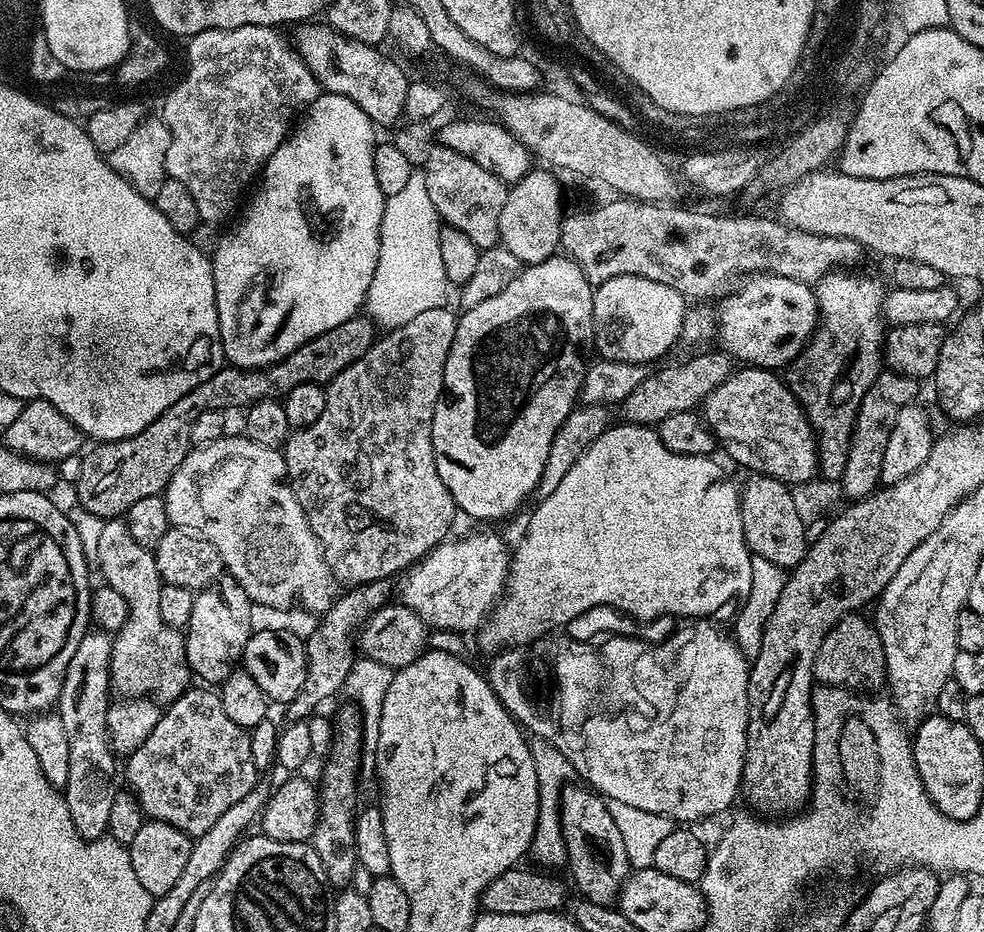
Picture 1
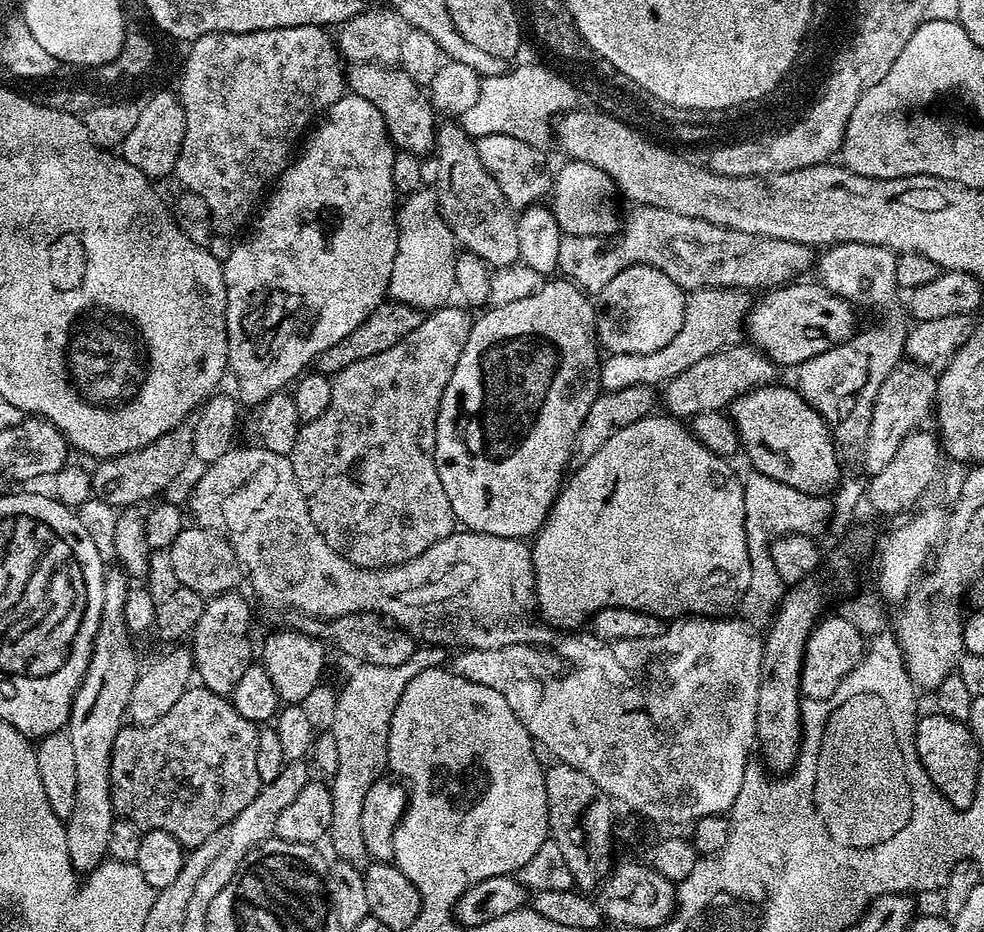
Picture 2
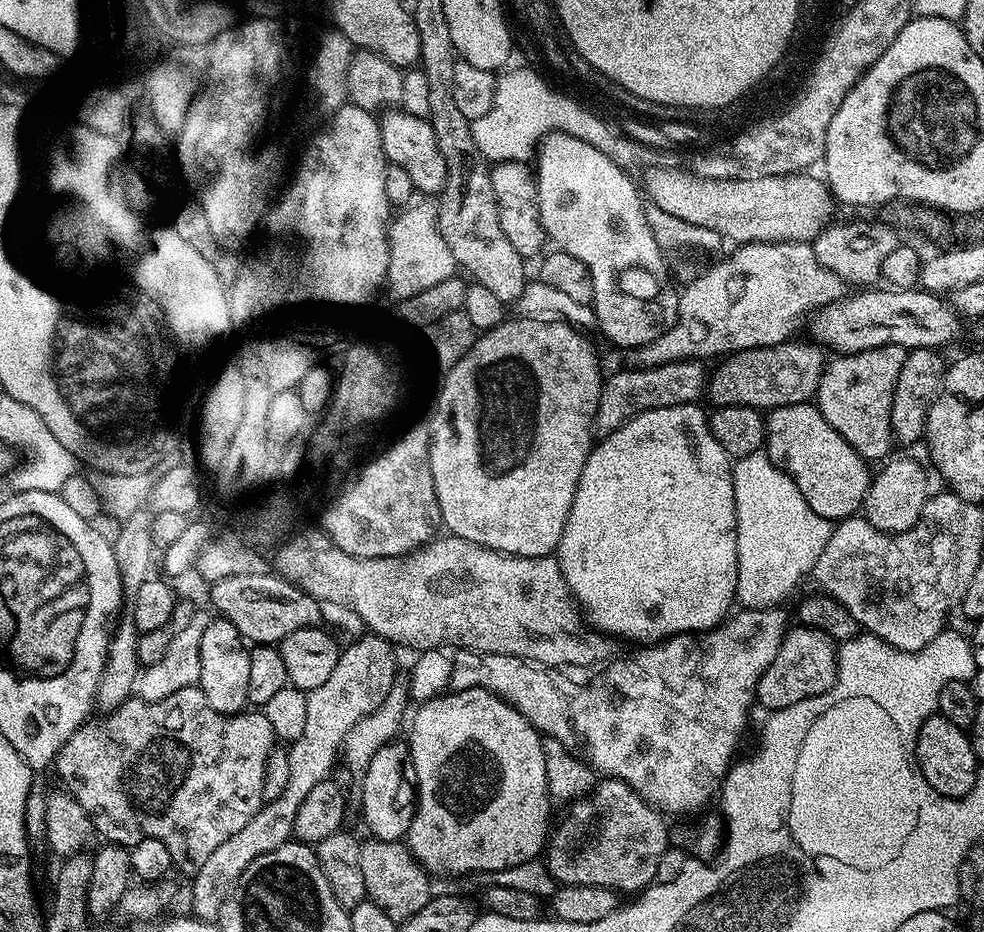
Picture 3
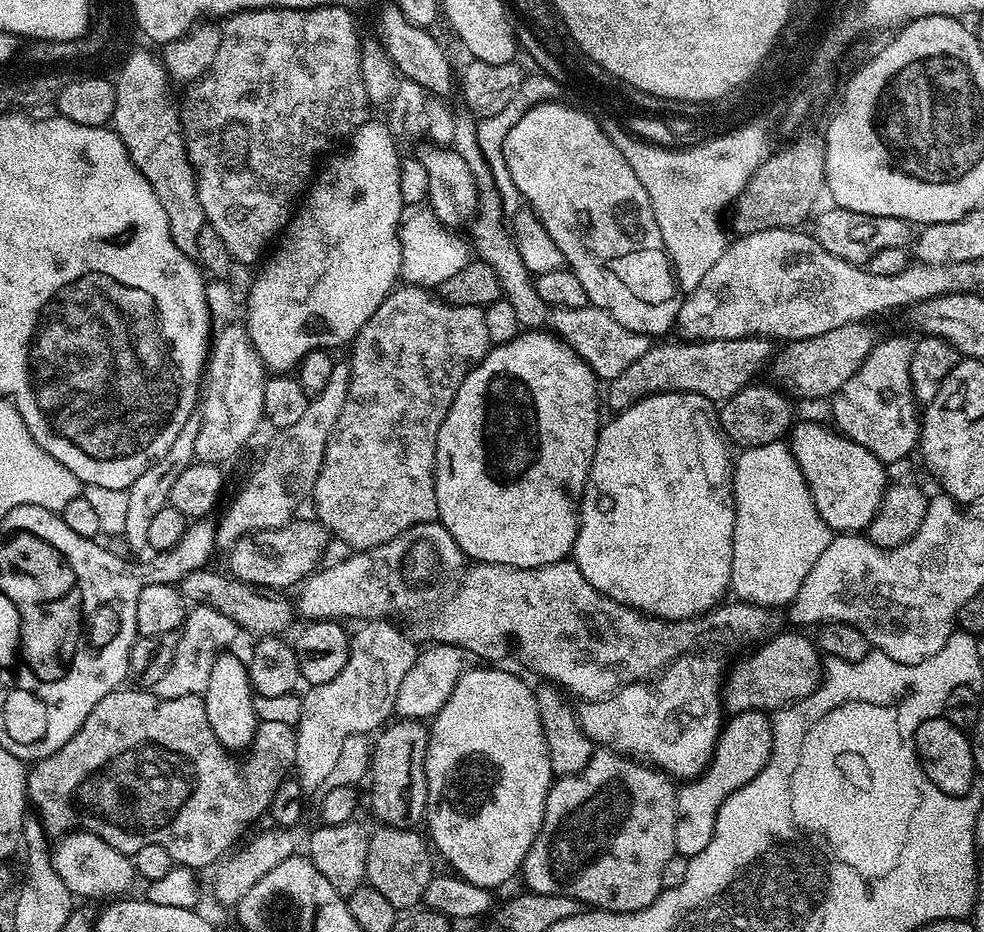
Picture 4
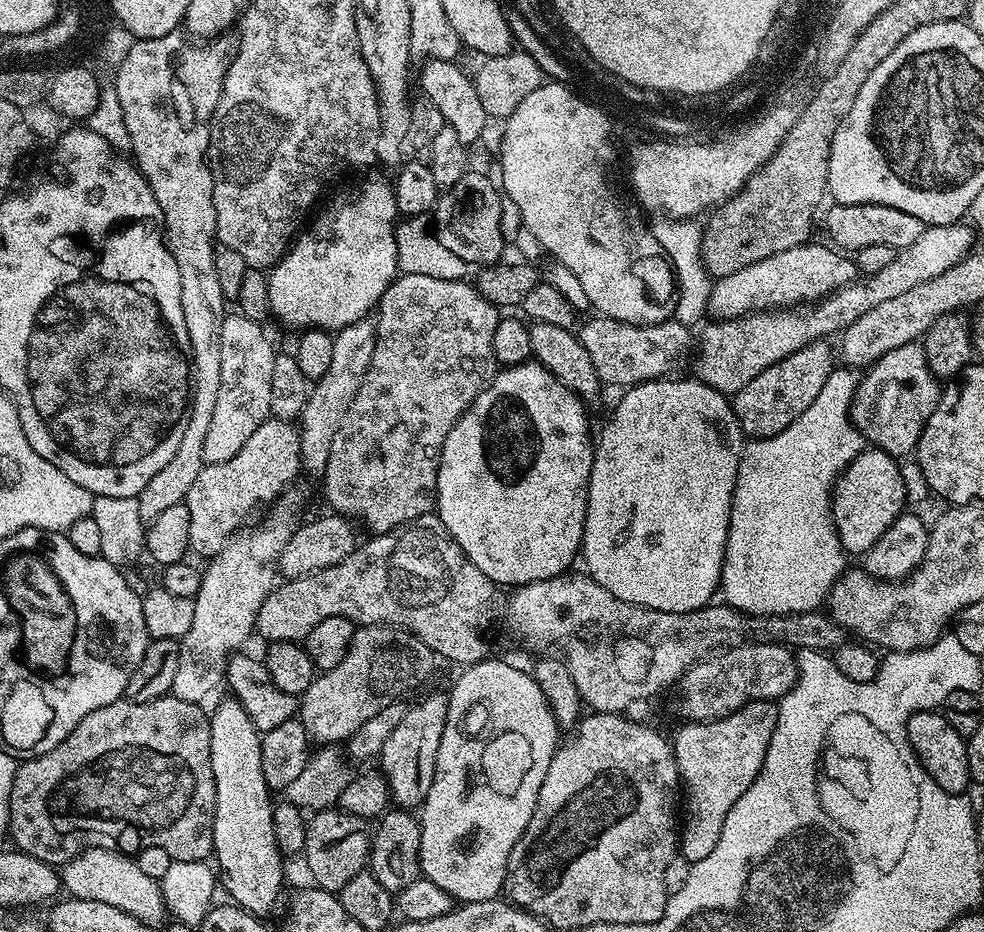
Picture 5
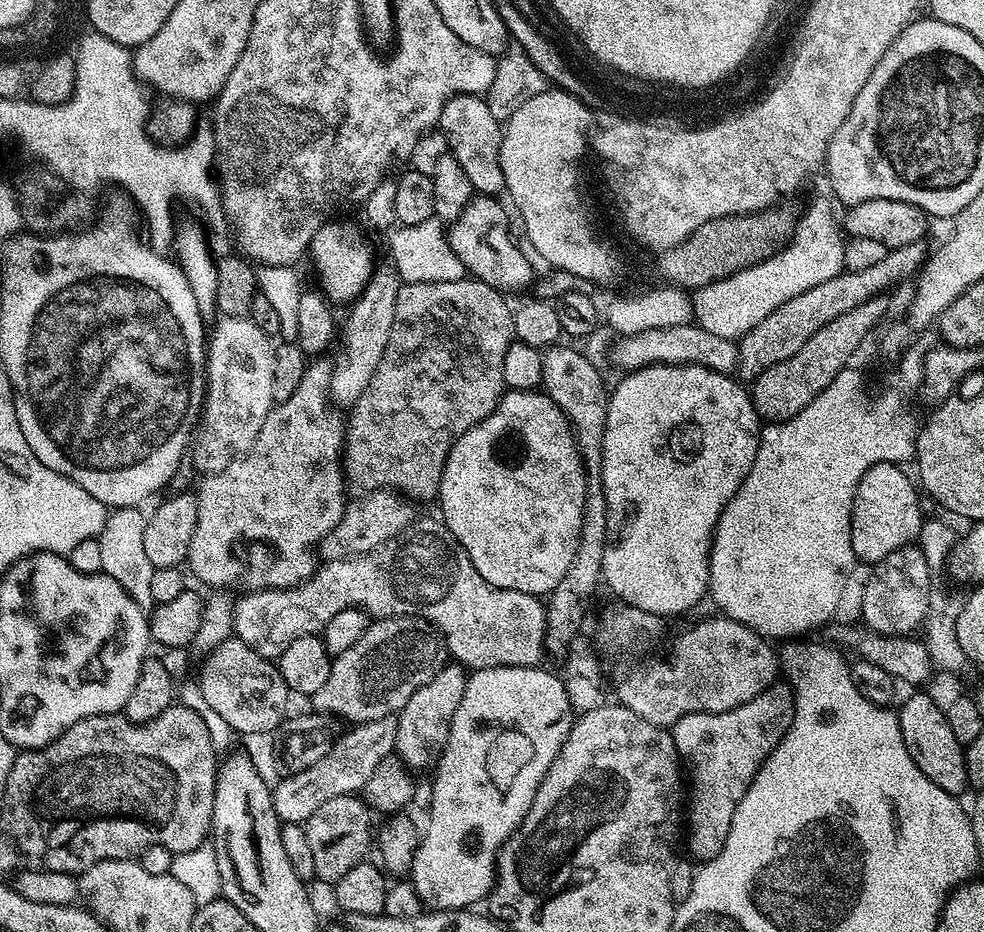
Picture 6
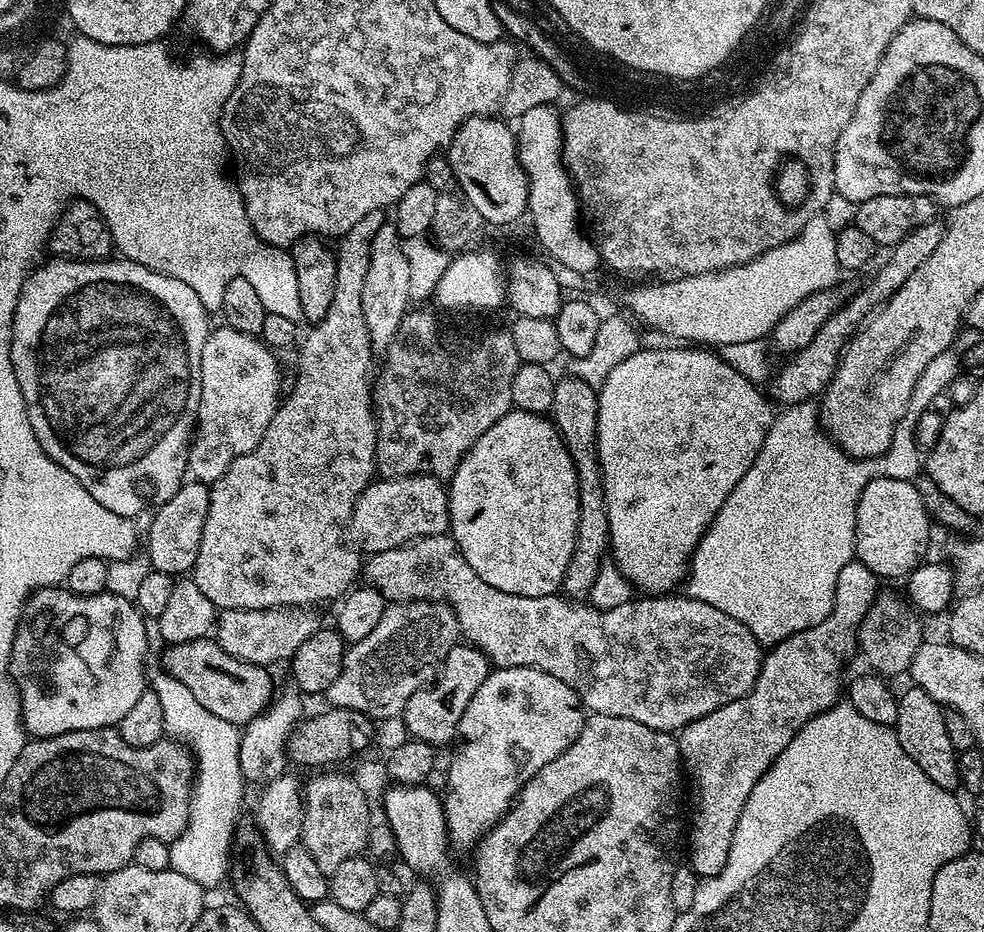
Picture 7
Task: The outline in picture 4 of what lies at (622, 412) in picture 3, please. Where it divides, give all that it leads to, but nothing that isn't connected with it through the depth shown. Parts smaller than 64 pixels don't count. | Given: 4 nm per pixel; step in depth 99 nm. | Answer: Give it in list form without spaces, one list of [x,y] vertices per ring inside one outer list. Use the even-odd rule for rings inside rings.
[[[751,336],[750,338],[734,338],[733,340],[693,340],[691,342],[679,342],[680,344],[660,344],[664,342],[653,343],[647,350],[646,354],[642,354],[642,358],[638,358],[638,362],[634,362],[629,369],[624,370],[622,374],[618,374],[618,378],[607,381],[606,388],[608,388],[608,396],[606,392],[606,404],[612,407],[613,413],[623,412],[624,409],[629,408],[632,404],[637,404],[642,398],[653,396],[659,392],[693,392],[694,394],[702,394],[707,400],[713,402],[723,402],[734,398],[734,394],[738,394],[738,390],[742,390],[747,384],[753,383],[757,379],[756,372],[765,371],[766,365],[773,359],[774,347],[771,339],[763,336]]]

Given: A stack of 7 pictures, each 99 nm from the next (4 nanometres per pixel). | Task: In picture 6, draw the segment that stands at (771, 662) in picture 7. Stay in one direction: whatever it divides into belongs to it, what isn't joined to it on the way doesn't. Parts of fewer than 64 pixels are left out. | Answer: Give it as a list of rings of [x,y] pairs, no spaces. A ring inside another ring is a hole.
[[[777,682],[762,690],[758,698],[734,706],[734,710],[686,714],[672,725],[670,731],[676,752],[686,769],[687,779],[688,776],[692,779],[692,796],[690,792],[686,804],[686,844],[688,840],[688,852],[693,861],[707,862],[722,854],[738,802],[742,802],[758,770],[778,742],[782,742],[786,730],[790,730],[793,718],[792,685]]]

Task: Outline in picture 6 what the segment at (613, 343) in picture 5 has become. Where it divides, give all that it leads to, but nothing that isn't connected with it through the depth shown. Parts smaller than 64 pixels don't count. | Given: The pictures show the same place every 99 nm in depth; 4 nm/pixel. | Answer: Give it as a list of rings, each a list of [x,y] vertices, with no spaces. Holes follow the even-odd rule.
[[[695,322],[682,326],[666,326],[662,330],[642,330],[642,334],[622,336],[612,348],[612,360],[625,373],[637,372],[652,364],[701,364],[703,368],[714,370],[718,374],[732,376],[740,363],[740,350],[736,340],[718,338],[710,330]]]

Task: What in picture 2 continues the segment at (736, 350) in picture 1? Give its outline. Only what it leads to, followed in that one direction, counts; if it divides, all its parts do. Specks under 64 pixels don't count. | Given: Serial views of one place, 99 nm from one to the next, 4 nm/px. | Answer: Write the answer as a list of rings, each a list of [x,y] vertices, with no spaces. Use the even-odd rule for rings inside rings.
[[[789,282],[765,291],[760,301],[753,303],[746,317],[746,336],[759,353],[765,354],[777,366],[805,364],[810,358],[848,340],[857,331],[857,309],[841,296],[821,288],[819,283]]]

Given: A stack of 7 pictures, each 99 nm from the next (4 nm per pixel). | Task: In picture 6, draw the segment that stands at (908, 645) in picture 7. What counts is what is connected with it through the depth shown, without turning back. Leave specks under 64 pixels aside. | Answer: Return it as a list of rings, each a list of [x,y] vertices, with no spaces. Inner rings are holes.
[[[918,546],[901,548],[900,551],[882,558],[871,569],[864,593],[860,596],[860,616],[867,627],[883,636],[907,636],[915,633],[927,620],[932,600],[932,576],[934,569]]]

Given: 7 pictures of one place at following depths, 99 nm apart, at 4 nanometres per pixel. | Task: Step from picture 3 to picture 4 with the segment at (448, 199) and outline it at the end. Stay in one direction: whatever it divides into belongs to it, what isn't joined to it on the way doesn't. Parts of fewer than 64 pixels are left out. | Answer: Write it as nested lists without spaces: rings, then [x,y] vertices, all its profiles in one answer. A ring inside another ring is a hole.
[[[488,180],[482,186],[482,190],[478,190],[480,203],[476,206],[476,214],[473,216],[470,225],[470,231],[472,231],[470,244],[474,249],[475,259],[486,262],[486,266],[490,266],[490,270],[494,270],[494,274],[498,274],[503,299],[508,300],[510,306],[514,306],[514,314],[518,318],[521,329],[543,329],[547,325],[550,309],[548,305],[542,302],[542,298],[538,298],[535,283],[530,279],[530,273],[528,273],[526,265],[522,263],[522,258],[518,255],[516,243],[512,240],[512,233],[506,225],[500,195],[494,186],[494,182],[488,182]]]

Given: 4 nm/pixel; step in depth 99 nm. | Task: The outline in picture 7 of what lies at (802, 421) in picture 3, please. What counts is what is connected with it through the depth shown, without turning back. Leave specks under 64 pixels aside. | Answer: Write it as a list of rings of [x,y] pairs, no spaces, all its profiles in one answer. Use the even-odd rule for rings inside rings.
[[[896,474],[878,476],[866,490],[862,490],[856,507],[855,559],[866,565],[877,578],[907,577],[927,557],[924,555],[928,552],[931,527],[929,514],[913,481]]]

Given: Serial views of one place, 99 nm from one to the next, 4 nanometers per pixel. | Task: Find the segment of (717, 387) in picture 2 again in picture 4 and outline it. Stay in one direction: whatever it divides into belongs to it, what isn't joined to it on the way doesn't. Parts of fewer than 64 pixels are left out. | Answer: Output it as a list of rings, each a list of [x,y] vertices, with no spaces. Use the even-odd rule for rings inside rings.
[[[865,321],[847,323],[846,326],[818,334],[814,338],[789,341],[783,347],[785,350],[773,357],[770,372],[772,368],[772,374],[778,380],[776,382],[789,393],[794,392],[802,398],[827,399],[835,395],[859,370],[877,344],[878,336],[870,327]]]

